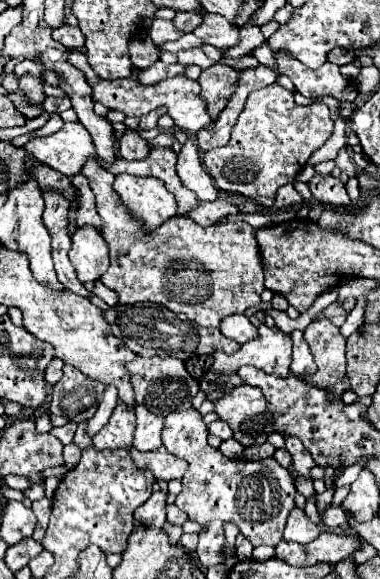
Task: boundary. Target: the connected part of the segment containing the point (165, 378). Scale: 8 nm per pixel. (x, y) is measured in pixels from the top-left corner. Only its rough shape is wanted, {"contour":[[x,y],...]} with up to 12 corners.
{"contour":[[178,358],[126,364],[136,404],[168,416],[192,408],[198,382]]}

